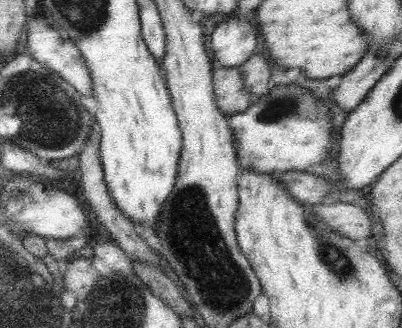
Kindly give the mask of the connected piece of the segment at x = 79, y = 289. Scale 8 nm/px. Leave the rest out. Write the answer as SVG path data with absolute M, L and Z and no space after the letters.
M90 259L67 260L61 269L62 288L71 292L75 300L83 300L97 280L99 272L90 265Z

